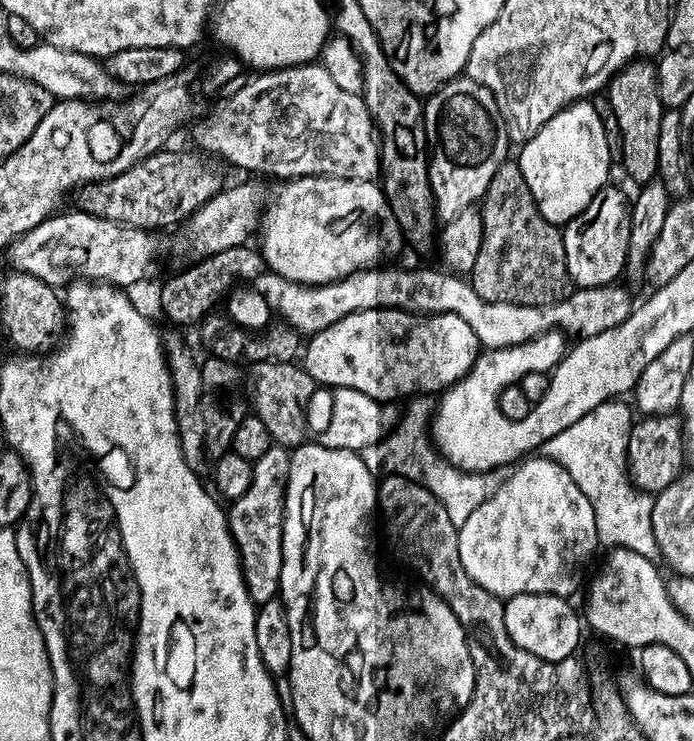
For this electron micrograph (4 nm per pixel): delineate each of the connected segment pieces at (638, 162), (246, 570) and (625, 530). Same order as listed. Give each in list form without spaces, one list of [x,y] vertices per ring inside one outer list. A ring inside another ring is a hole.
[[[637,58],[625,68],[619,68],[608,82],[606,95],[610,110],[614,110],[614,118],[618,118],[618,130],[622,130],[622,154],[619,159],[624,163],[624,172],[630,179],[637,180],[637,185],[646,185],[657,177],[659,126],[665,111],[665,106],[660,101],[656,64],[648,58]]]
[[[274,446],[270,450],[266,450],[266,454],[262,454],[262,458],[254,461],[252,477],[250,478],[250,490],[246,490],[246,494],[242,494],[242,498],[231,501],[226,508],[228,529],[240,555],[240,565],[246,582],[246,590],[250,594],[252,603],[257,606],[277,599],[278,593],[282,588],[280,579],[284,576],[284,496],[287,497],[289,495],[289,478],[289,449]]]
[[[613,398],[602,406],[594,406],[590,414],[582,414],[574,426],[566,426],[562,434],[548,436],[542,445],[543,455],[548,459],[558,462],[574,478],[578,490],[590,498],[590,506],[594,506],[594,522],[598,530],[600,544],[609,549],[626,548],[634,550],[636,554],[642,554],[649,558],[660,556],[660,548],[656,544],[656,535],[652,529],[652,503],[653,497],[649,493],[641,492],[630,479],[628,470],[628,435],[632,433],[634,423],[633,409],[624,405],[625,401]]]

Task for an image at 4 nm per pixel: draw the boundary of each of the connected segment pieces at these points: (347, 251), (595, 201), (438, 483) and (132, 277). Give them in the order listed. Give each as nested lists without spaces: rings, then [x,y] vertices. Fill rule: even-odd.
[[[302,176],[296,179],[285,179],[281,183],[280,189],[276,193],[271,193],[270,199],[267,201],[266,207],[261,215],[258,225],[258,251],[264,257],[264,263],[267,271],[274,274],[282,274],[282,278],[290,278],[292,282],[299,284],[325,284],[326,282],[334,282],[346,278],[355,272],[362,272],[365,269],[379,265],[383,256],[388,256],[391,252],[396,252],[400,248],[400,240],[402,244],[402,233],[394,214],[390,210],[390,206],[384,197],[384,189],[376,180],[368,181],[352,181],[346,178],[330,177],[330,176]]]
[[[605,186],[598,190],[598,194],[594,194],[594,198],[586,206],[586,210],[582,210],[582,214],[578,214],[569,224],[563,225],[562,231],[564,234],[564,245],[566,246],[566,270],[570,274],[573,285],[576,288],[597,288],[598,286],[606,286],[607,284],[617,283],[621,278],[620,275],[625,275],[625,264],[628,261],[627,248],[630,246],[630,232],[631,232],[631,207],[629,197],[626,198],[618,189],[613,186]]]
[[[417,394],[407,401],[408,409],[402,412],[394,431],[380,441],[378,451],[380,460],[388,464],[396,459],[395,471],[408,480],[416,480],[423,488],[430,490],[442,506],[446,506],[446,514],[450,522],[458,526],[494,494],[498,483],[496,472],[464,472],[456,468],[450,461],[436,451],[430,439],[430,421],[434,411],[434,400],[431,395]]]
[[[61,211],[59,214],[48,216],[38,226],[13,240],[6,249],[8,260],[12,263],[11,267],[17,272],[25,272],[53,286],[67,286],[75,280],[86,280],[114,284],[125,290],[131,289],[131,284],[142,283],[155,270],[156,255],[160,252],[155,231],[131,228],[113,220],[103,220],[89,212],[71,211]]]

